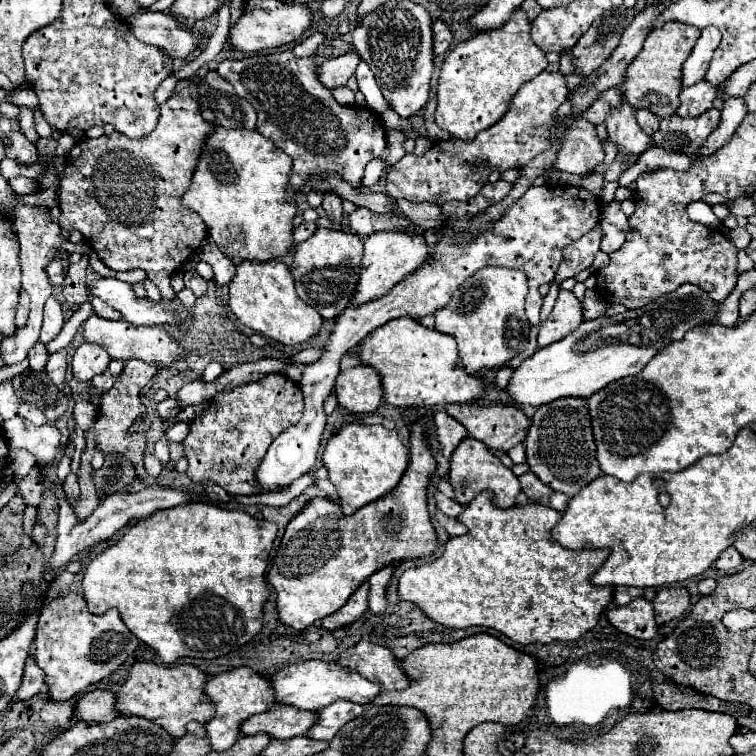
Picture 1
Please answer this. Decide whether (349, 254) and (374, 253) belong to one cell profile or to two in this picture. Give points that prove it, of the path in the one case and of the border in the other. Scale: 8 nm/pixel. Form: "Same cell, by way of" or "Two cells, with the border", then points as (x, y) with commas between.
Two cells, with the border (349, 306), (349, 301), (351, 300), (353, 293), (355, 292), (355, 287), (359, 280), (360, 264), (364, 253), (364, 245), (362, 244), (362, 238)

